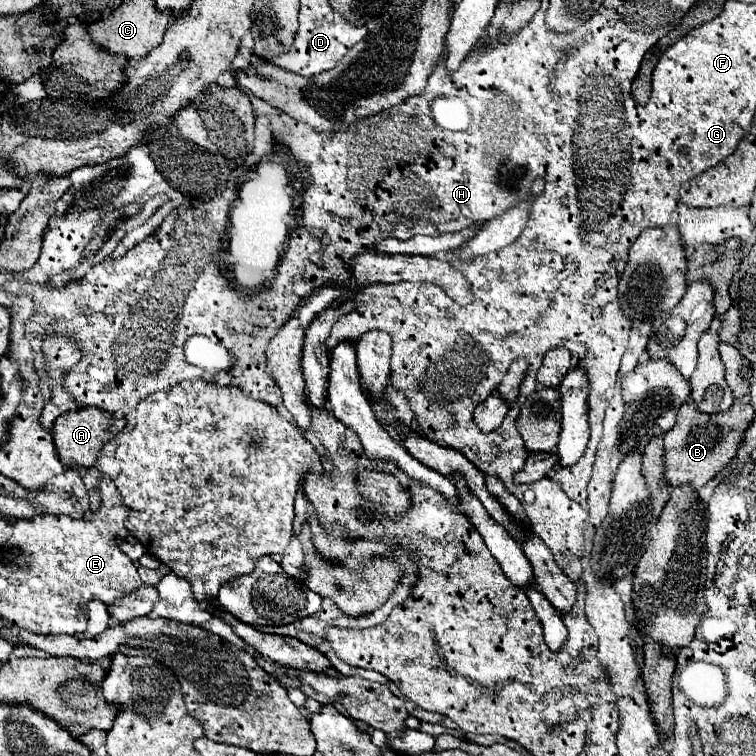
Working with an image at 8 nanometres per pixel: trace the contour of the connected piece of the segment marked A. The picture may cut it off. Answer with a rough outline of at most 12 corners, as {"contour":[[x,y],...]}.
{"contour":[[82,407],[52,427],[66,467],[92,467],[126,427],[124,417]]}

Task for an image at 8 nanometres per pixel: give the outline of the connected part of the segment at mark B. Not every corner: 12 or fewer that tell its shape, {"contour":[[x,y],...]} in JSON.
{"contour":[[748,401],[678,411],[664,437],[666,481],[700,489],[718,477],[754,421]]}

